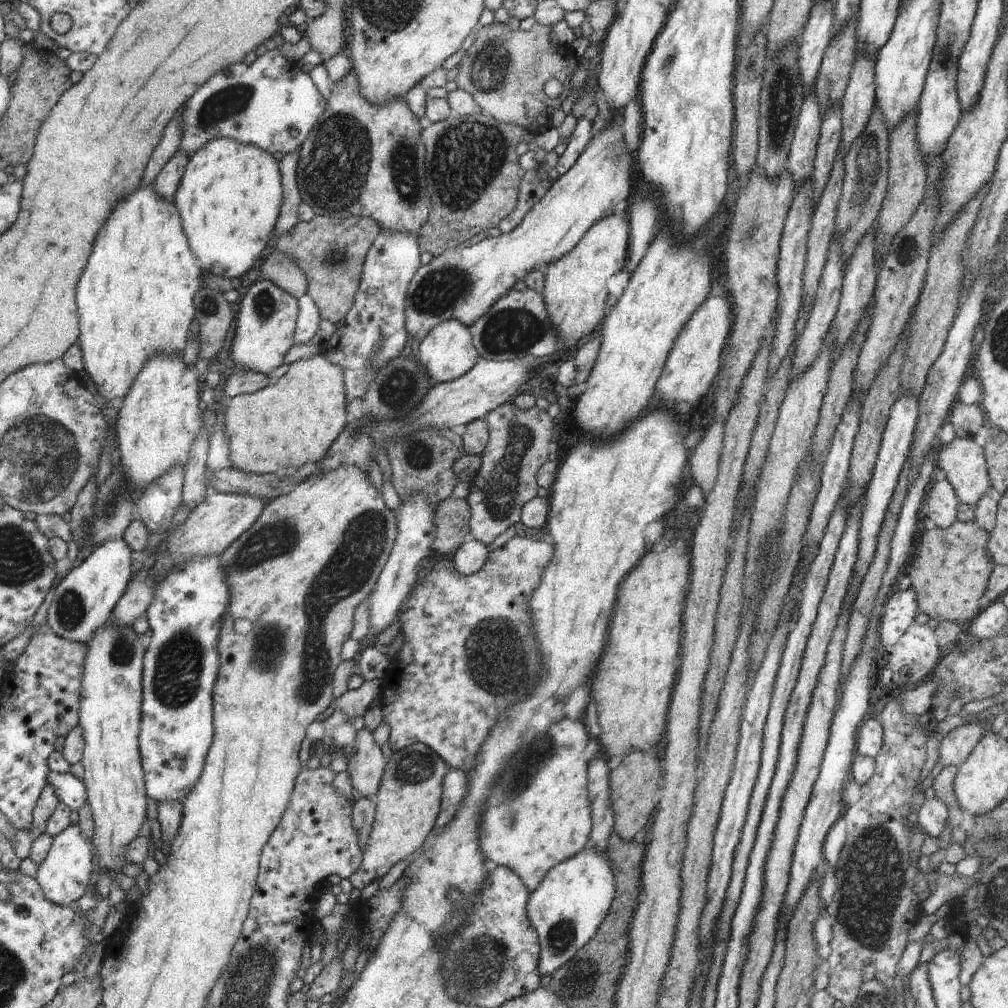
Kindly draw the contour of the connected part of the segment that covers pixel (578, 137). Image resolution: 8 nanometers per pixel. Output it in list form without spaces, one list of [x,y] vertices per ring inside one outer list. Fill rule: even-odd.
[[[584,116],[582,119],[578,119],[577,125],[569,137],[570,142],[568,142],[564,153],[559,156],[558,162],[555,166],[560,175],[563,175],[569,168],[572,168],[573,164],[576,164],[576,160],[579,159],[579,156],[593,141],[592,124],[593,121]]]

